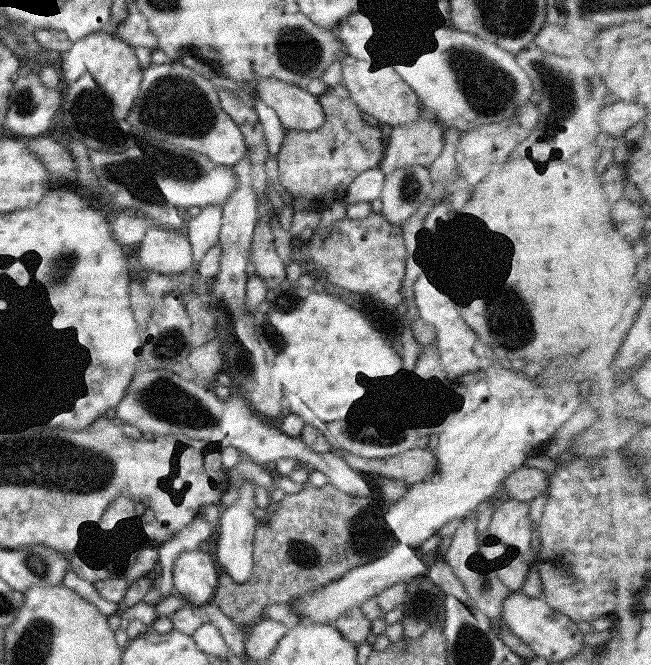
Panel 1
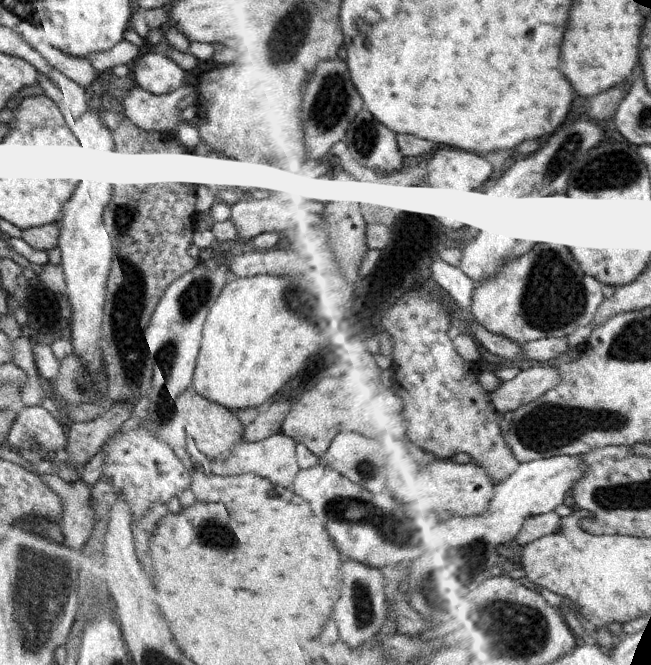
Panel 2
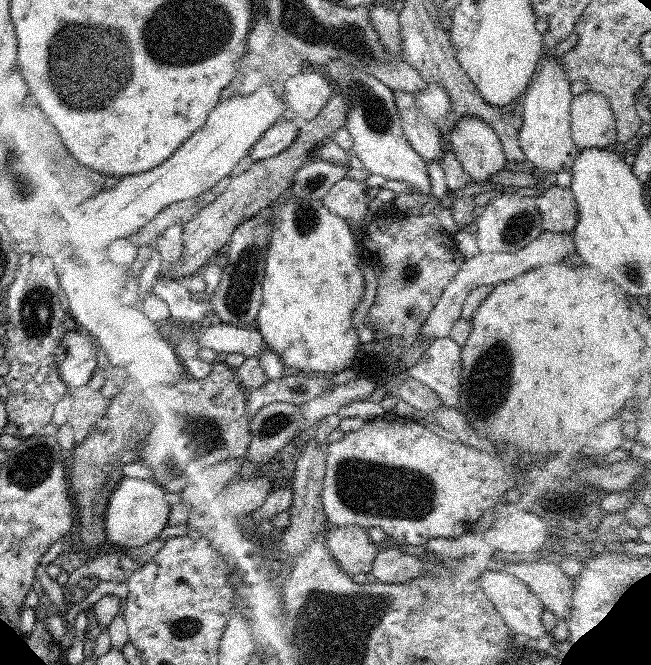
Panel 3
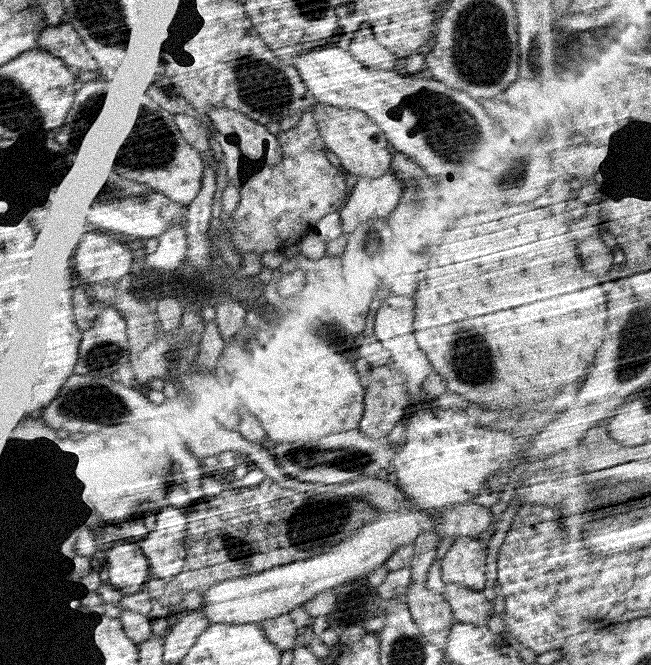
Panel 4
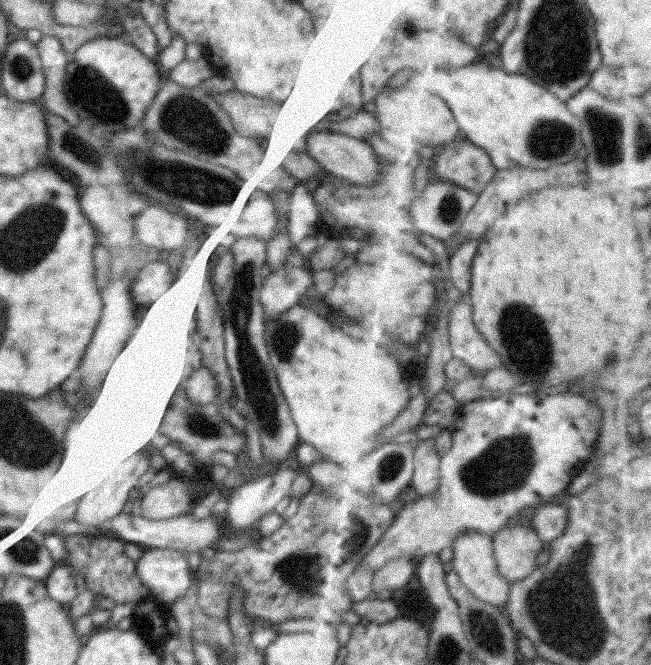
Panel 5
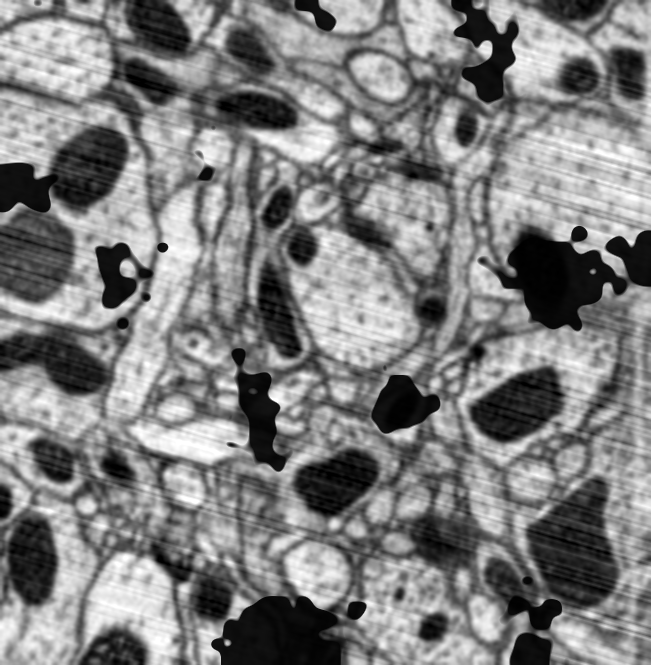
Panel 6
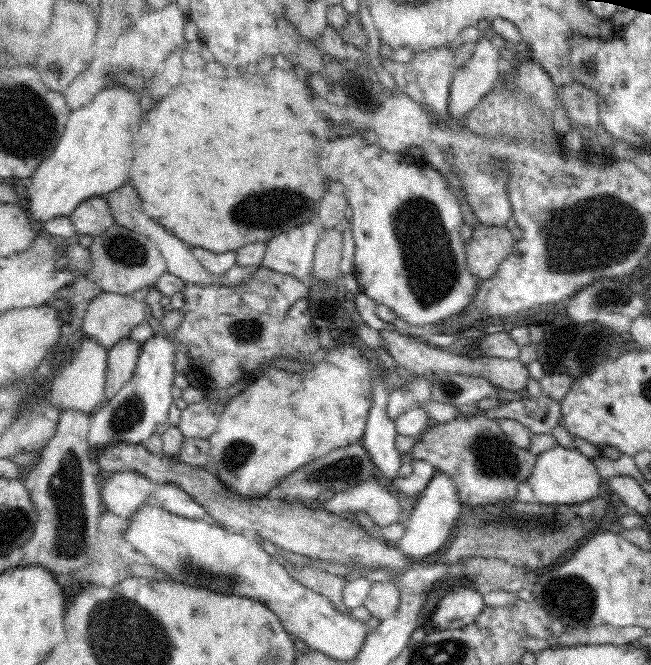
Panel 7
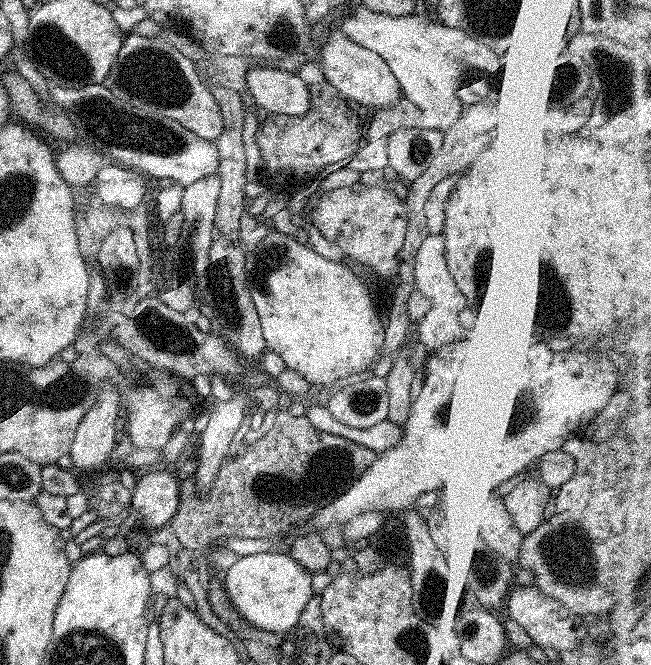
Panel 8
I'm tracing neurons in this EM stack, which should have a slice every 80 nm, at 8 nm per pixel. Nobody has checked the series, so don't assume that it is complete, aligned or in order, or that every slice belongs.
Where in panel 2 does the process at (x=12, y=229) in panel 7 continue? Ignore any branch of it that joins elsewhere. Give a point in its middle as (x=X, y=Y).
(x=534, y=528)

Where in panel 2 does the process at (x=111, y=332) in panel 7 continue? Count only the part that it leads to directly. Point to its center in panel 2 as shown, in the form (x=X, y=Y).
(x=530, y=384)

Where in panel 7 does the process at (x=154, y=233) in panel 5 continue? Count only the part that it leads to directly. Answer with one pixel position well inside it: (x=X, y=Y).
(x=123, y=493)

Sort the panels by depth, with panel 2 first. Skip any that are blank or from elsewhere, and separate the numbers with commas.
2, 4, 1, 8, 5, 6, 3, 7

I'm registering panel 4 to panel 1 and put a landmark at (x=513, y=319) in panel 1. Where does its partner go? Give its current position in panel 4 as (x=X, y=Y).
(x=474, y=351)

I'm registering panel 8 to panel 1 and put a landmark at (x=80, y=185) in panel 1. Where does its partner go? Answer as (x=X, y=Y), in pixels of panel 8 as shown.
(x=34, y=118)

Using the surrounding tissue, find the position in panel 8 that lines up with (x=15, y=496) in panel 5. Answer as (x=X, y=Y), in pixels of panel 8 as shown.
(x=28, y=434)

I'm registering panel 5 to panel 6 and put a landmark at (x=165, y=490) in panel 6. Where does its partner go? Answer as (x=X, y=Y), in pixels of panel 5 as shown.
(x=138, y=575)

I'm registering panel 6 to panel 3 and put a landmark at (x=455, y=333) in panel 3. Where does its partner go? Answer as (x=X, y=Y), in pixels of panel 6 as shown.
(x=480, y=238)

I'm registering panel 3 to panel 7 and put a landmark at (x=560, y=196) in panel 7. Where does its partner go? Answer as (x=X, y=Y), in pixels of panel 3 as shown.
(x=375, y=635)

